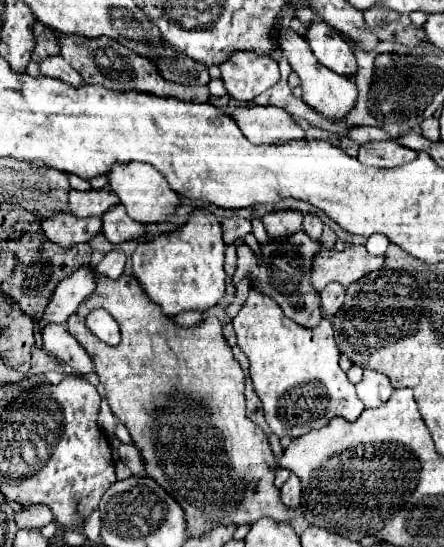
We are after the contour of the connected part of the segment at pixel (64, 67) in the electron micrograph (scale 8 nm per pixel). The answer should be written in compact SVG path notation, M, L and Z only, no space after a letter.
M48 56L40 62L40 72L48 74L52 78L60 78L64 82L70 82L74 86L80 86L82 78L80 74L62 58L62 56Z

